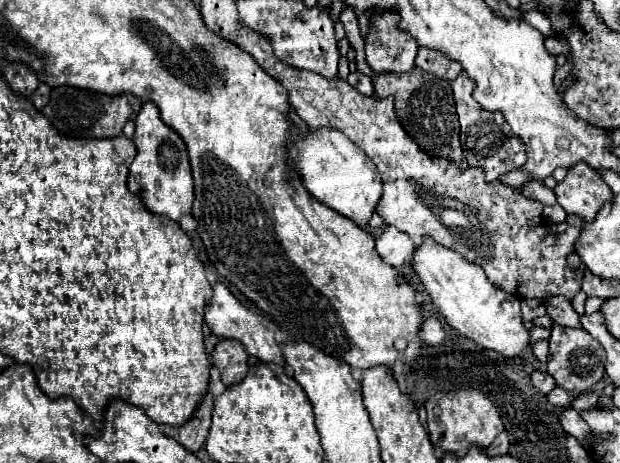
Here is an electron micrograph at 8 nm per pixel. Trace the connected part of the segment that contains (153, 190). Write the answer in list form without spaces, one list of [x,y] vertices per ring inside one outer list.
[[[151,100],[143,102],[143,108],[135,124],[133,120],[129,120],[123,128],[123,134],[127,138],[133,138],[137,146],[137,156],[129,166],[129,180],[127,180],[129,190],[135,196],[139,196],[143,204],[155,214],[167,216],[171,220],[179,220],[179,216],[189,214],[193,204],[193,178],[187,146],[183,138],[161,120],[161,114]]]

